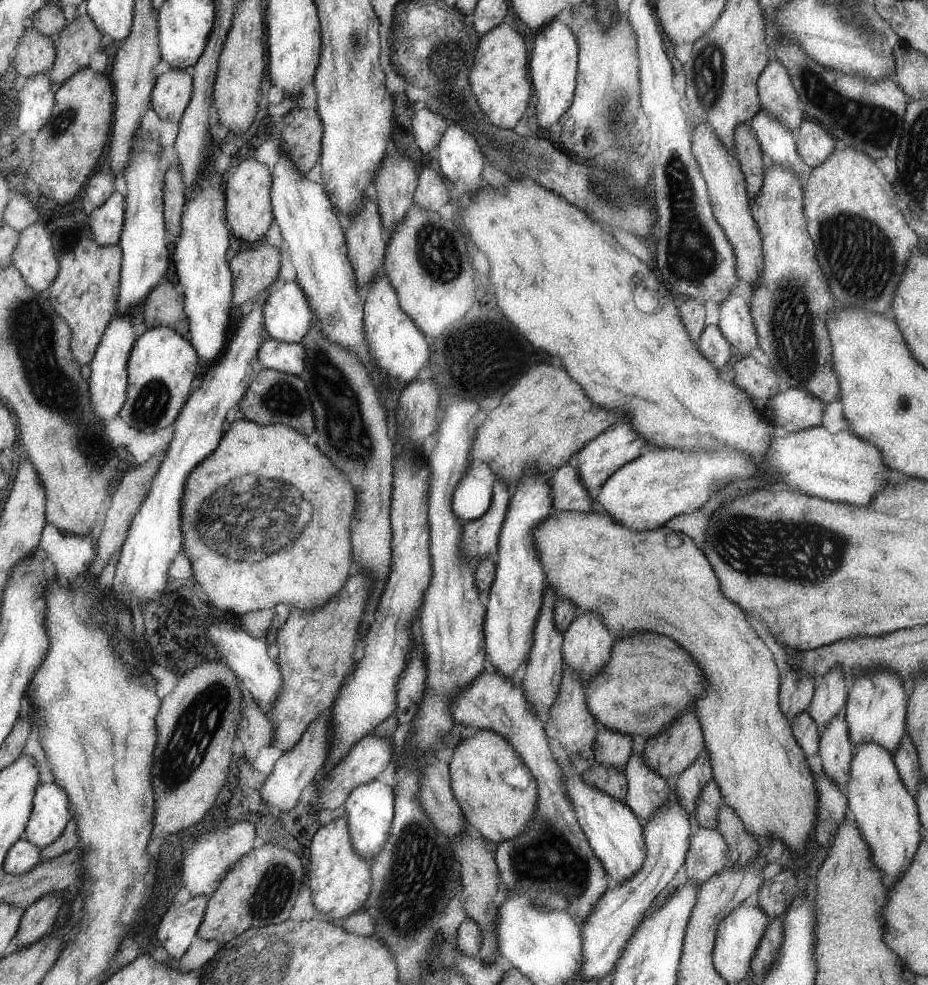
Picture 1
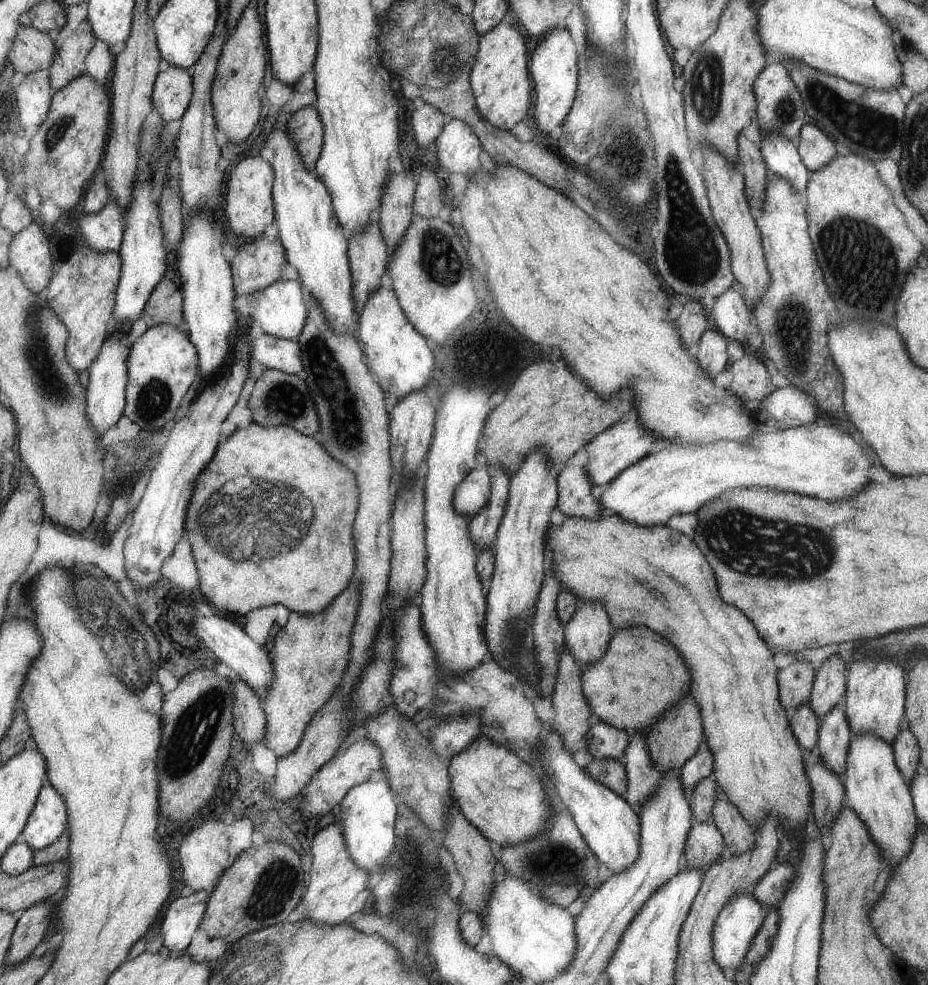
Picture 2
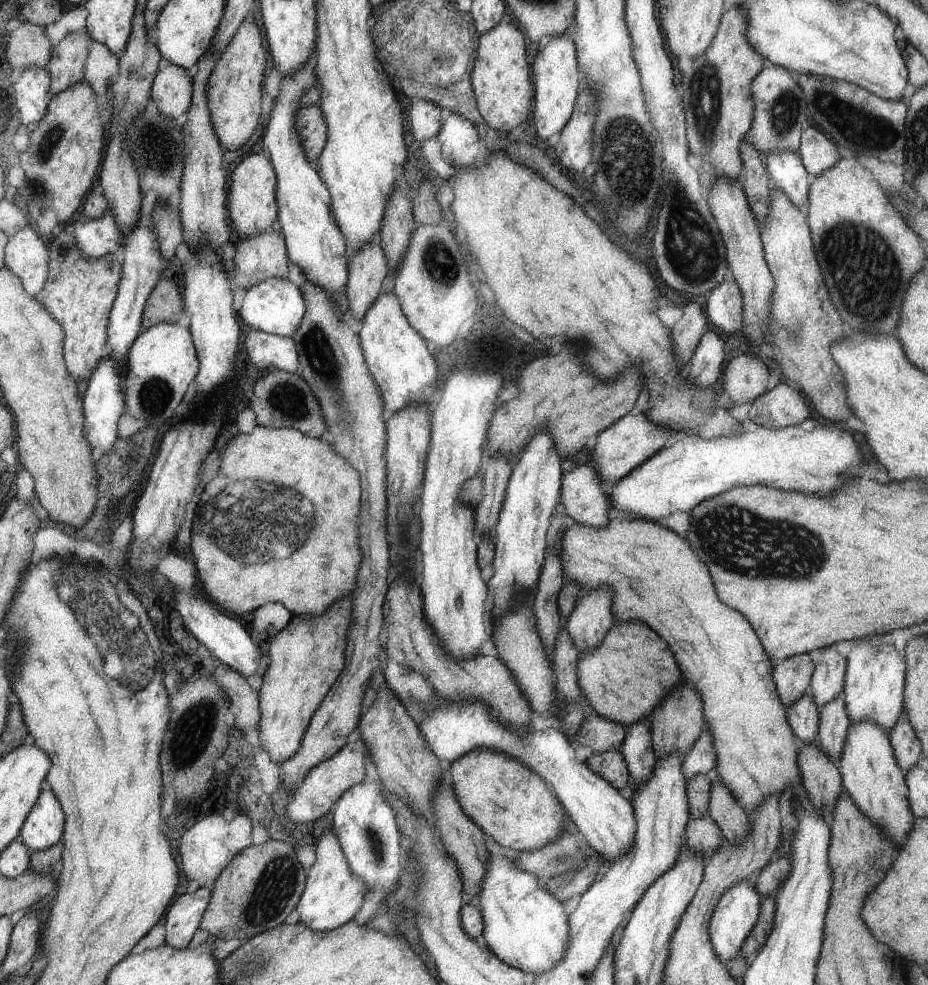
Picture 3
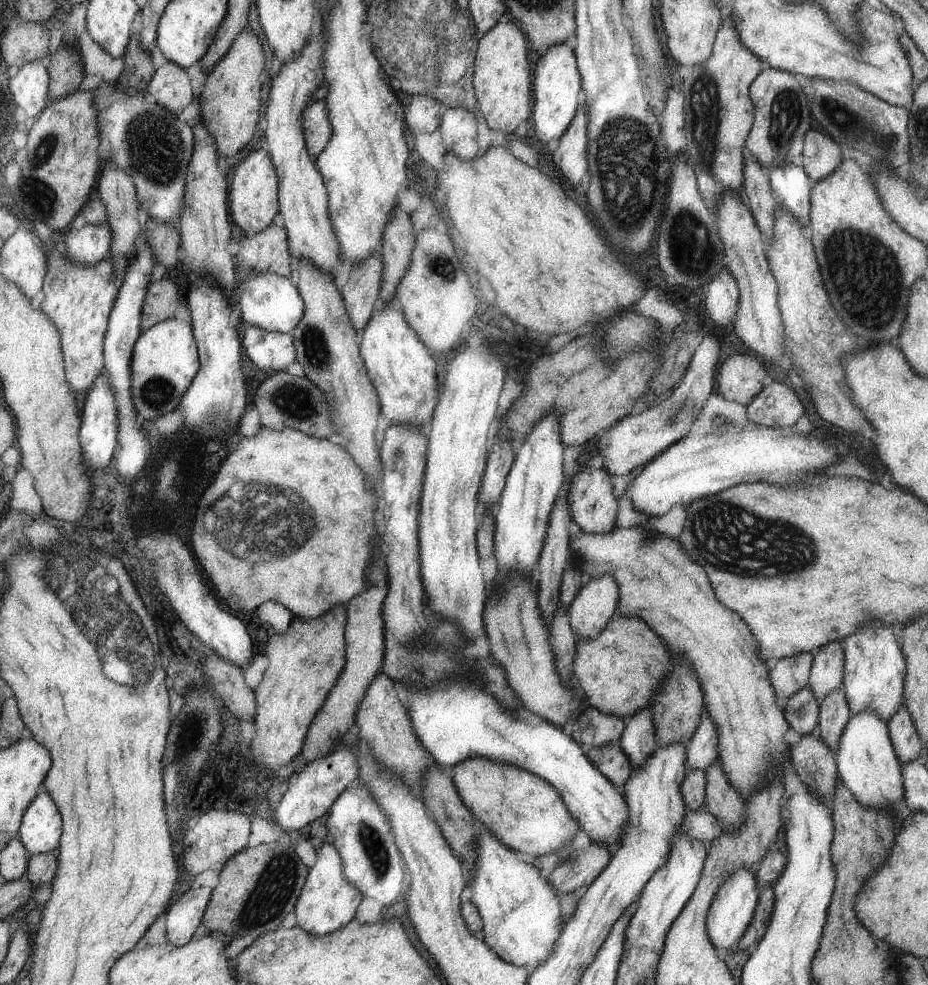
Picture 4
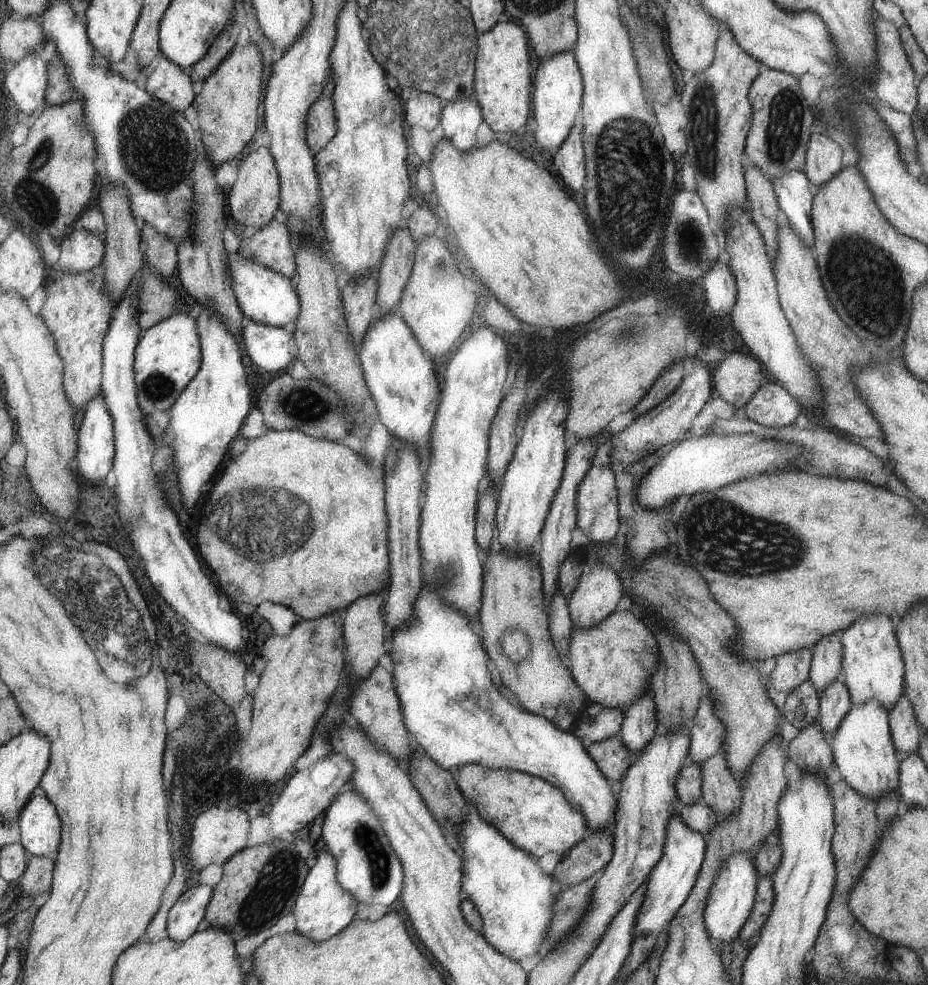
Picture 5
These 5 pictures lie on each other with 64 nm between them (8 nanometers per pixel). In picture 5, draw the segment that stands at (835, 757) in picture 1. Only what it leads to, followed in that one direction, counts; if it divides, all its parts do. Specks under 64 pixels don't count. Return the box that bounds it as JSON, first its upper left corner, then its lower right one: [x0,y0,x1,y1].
[819,678,852,739]

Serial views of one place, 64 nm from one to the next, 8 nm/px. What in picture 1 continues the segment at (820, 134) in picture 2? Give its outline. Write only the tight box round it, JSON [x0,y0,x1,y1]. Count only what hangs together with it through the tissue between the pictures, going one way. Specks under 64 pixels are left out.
[796,119,837,169]

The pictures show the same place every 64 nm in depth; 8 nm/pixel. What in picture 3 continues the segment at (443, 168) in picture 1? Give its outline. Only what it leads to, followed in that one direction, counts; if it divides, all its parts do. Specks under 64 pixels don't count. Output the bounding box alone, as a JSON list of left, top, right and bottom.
[437,112,480,167]

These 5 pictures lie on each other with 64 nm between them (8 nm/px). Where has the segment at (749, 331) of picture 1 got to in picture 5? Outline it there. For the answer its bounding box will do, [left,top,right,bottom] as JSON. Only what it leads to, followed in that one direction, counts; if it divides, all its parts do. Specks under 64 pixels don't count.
[702,259,737,317]

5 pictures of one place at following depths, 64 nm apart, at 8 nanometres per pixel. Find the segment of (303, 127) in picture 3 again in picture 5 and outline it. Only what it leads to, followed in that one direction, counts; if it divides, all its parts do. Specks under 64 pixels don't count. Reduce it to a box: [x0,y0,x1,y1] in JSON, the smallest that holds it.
[306,98,337,154]

